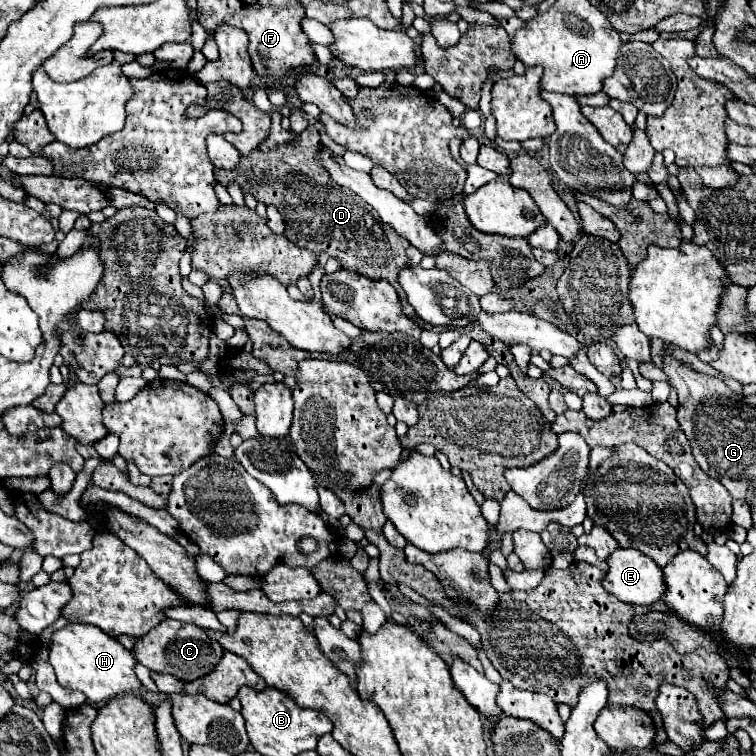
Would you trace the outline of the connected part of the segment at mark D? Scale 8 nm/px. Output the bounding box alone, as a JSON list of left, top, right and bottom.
[216,126,408,294]

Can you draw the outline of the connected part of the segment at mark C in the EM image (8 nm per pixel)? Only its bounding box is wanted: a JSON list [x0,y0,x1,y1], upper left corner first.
[134,618,224,682]

